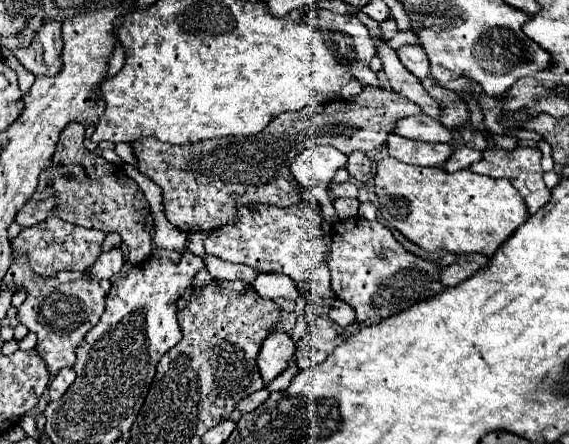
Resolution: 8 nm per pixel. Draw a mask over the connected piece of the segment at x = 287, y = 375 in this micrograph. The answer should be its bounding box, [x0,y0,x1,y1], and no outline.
[267,361,299,391]

